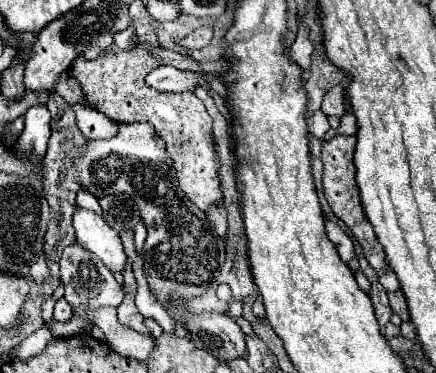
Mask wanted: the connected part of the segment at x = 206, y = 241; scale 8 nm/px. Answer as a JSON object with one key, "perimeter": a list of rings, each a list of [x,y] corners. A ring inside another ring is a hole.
{"perimeter":[[[121,123],[115,137],[89,139],[83,155],[75,157],[73,167],[77,173],[79,185],[89,193],[93,193],[97,199],[107,197],[109,193],[115,193],[115,195],[127,193],[137,203],[141,219],[147,227],[147,257],[143,257],[145,277],[151,291],[157,295],[157,301],[165,303],[171,295],[193,299],[217,285],[217,275],[225,263],[225,245],[215,233],[215,227],[207,219],[207,215],[203,215],[199,207],[195,207],[187,199],[187,195],[183,195],[183,191],[179,189],[175,171],[171,163],[167,163],[167,151],[163,151],[163,141],[155,137],[155,131],[149,123],[131,123],[131,125]]]}

